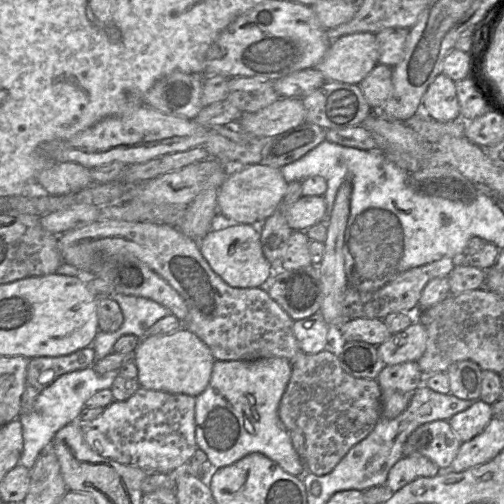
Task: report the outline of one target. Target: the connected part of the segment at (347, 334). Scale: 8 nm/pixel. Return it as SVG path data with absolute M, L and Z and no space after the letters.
M357 318L347 321L340 328L340 342L362 341L378 346L391 335L382 319Z

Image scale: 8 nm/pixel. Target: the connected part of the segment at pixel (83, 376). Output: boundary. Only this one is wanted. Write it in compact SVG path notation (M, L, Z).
M88 367L64 374L44 389L36 399L34 410L18 417L23 429L23 451L20 465L31 471L40 453L52 443L55 434L77 420L86 401L96 392L110 389L117 376L117 370L99 374L93 367Z

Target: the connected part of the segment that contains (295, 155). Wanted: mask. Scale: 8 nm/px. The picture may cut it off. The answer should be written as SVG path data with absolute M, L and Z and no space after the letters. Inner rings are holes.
M304 122L287 132L267 138L261 164L280 169L293 163L326 141L325 133L322 127Z

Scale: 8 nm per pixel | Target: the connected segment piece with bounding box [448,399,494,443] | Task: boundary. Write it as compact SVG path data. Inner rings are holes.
M479 399L469 408L452 416L448 422L462 443L481 433L493 417L492 405Z

